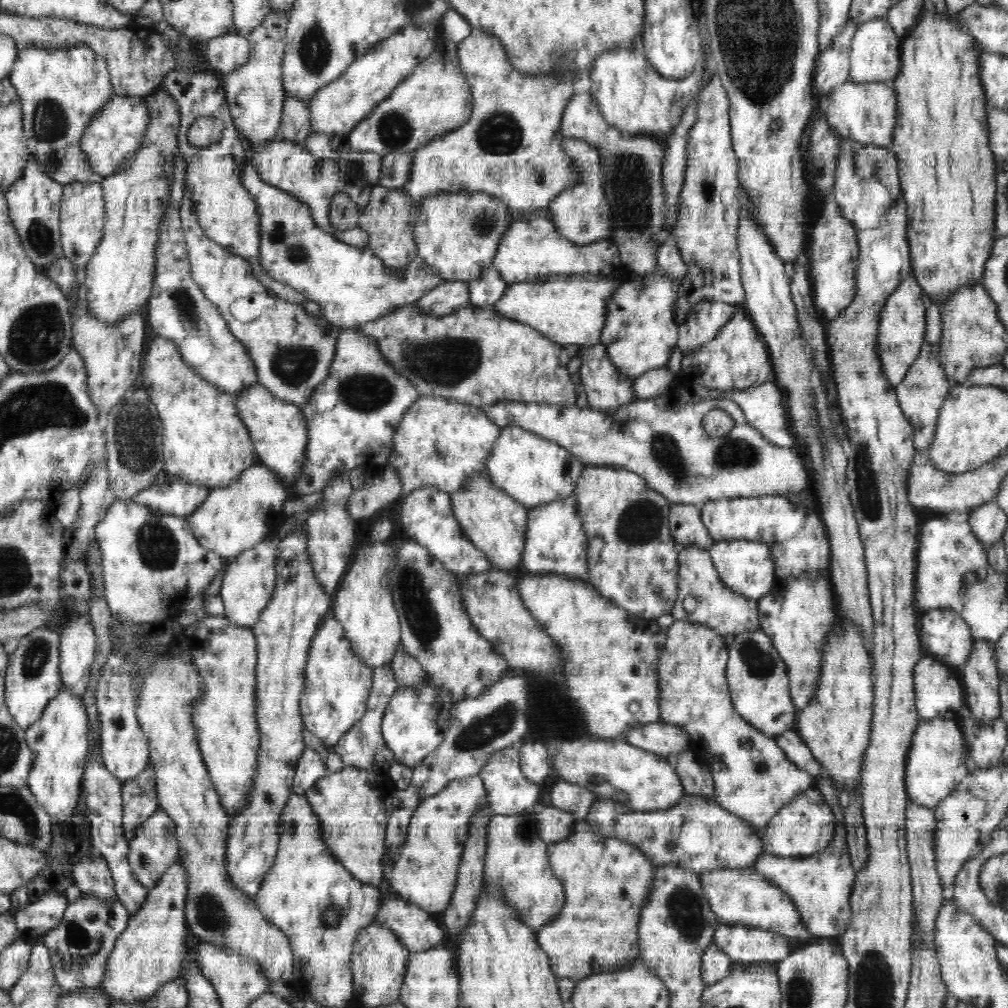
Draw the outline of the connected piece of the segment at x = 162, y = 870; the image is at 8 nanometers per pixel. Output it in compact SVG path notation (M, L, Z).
M158 808L152 816L146 819L145 823L142 823L136 829L132 840L129 840L127 859L134 878L149 891L158 884L159 880L162 880L162 876L166 874L166 870L178 858L179 844L175 830L176 825L172 818L170 818L170 815Z

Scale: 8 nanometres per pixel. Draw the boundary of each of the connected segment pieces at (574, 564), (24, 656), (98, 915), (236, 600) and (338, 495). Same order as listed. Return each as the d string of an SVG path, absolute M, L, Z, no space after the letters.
M574 493L561 501L530 508L526 530L520 570L530 575L566 575L587 582L587 536L577 515Z
M42 627L20 637L16 650L9 655L5 679L5 703L9 713L24 732L37 722L46 705L62 690L59 635L53 629Z
M84 892L80 898L69 903L58 926L44 935L43 944L49 948L53 971L62 996L76 992L80 988L100 986L110 951L114 948L118 936L126 930L129 916L123 904L118 900L98 900L93 894Z
M265 539L231 558L231 563L223 574L219 592L220 598L223 600L224 615L230 622L242 627L251 627L266 608L275 589L277 573L275 566L279 542L279 539Z
M350 472L338 473L325 484L321 490L322 500L312 509L312 513L305 520L306 543L310 563L314 567L314 575L326 593L334 594L342 582L343 576L354 558L354 542L356 542L356 520L348 513L348 498L354 492L350 483Z

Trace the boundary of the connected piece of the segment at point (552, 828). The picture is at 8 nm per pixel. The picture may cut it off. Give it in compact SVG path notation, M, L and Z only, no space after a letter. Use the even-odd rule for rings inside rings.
M544 807L542 812L536 814L536 826L539 837L546 842L558 842L570 836L576 818L554 807Z

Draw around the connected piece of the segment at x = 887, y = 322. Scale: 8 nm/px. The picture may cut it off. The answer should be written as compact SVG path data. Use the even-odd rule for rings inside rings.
M913 272L908 274L892 291L886 304L882 306L881 320L878 324L878 356L882 371L890 384L896 386L900 384L907 372L910 370L914 360L920 354L920 348L925 342L926 332L926 305L922 289L918 286Z

